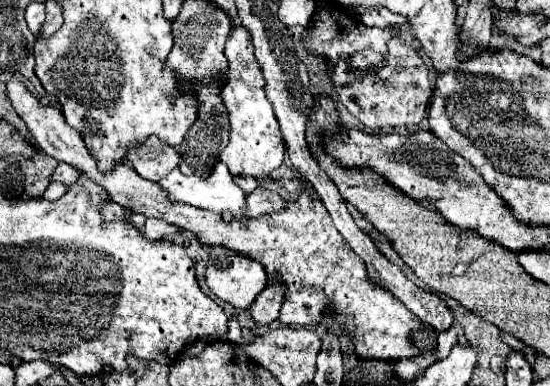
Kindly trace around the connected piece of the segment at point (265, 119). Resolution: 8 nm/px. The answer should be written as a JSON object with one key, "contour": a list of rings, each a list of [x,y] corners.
{"contour":[[[235,27],[233,33],[229,35],[227,47],[231,47],[233,61],[229,61],[229,69],[227,69],[229,79],[221,87],[221,97],[229,109],[231,137],[229,137],[229,145],[221,153],[221,161],[227,163],[227,169],[233,175],[267,177],[273,169],[277,169],[283,163],[283,155],[285,155],[283,137],[277,119],[273,115],[273,109],[269,105],[269,99],[265,97],[265,79],[253,55],[253,43],[247,29]]]}

